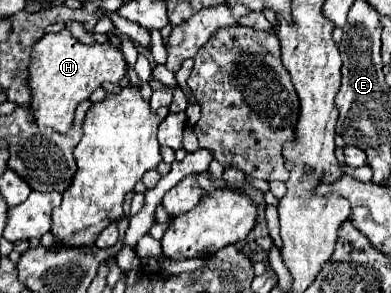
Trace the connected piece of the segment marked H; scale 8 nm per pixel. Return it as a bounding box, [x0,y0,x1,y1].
[27,29,125,133]

